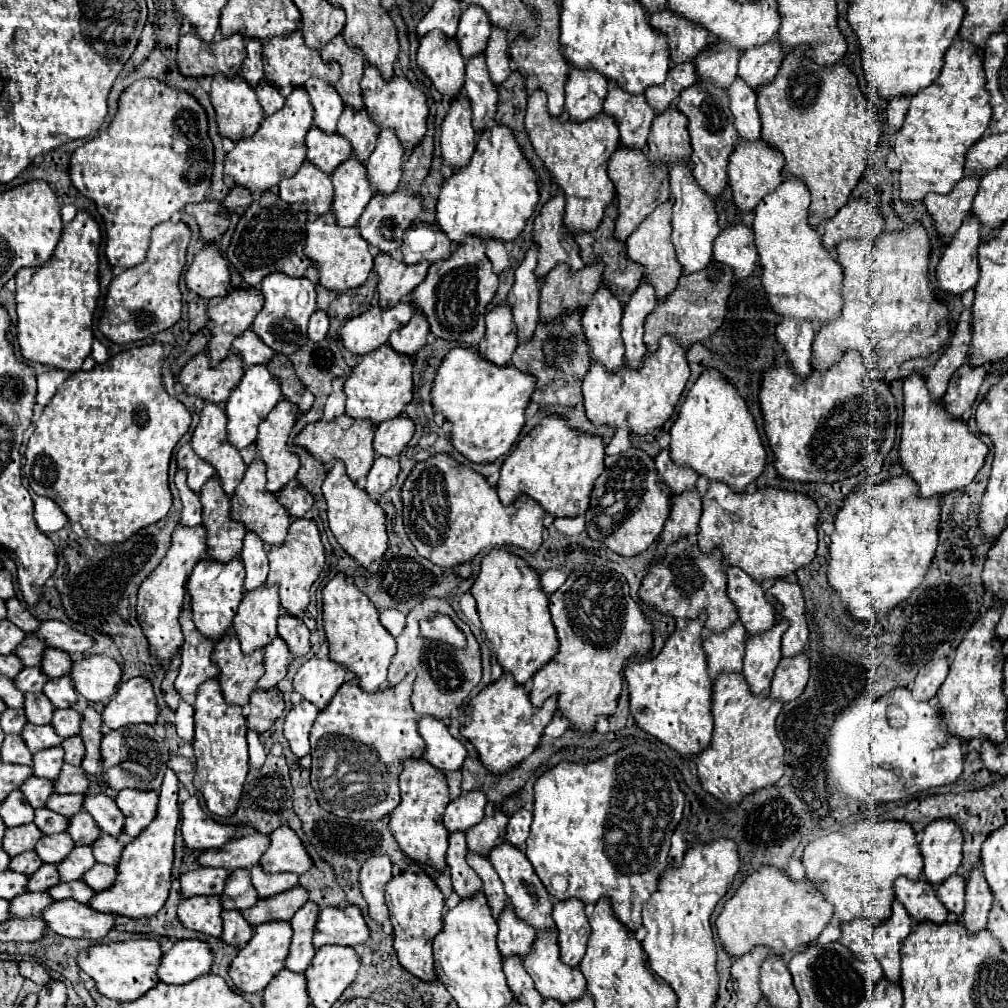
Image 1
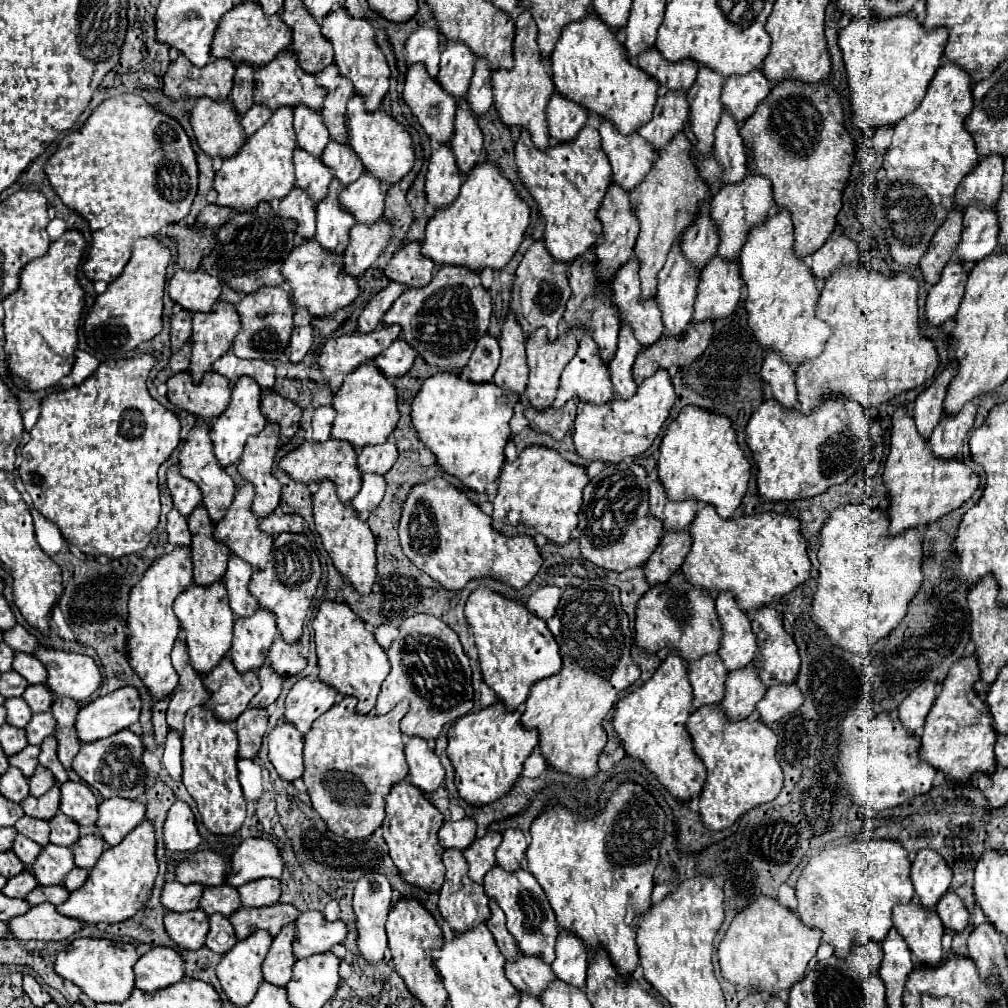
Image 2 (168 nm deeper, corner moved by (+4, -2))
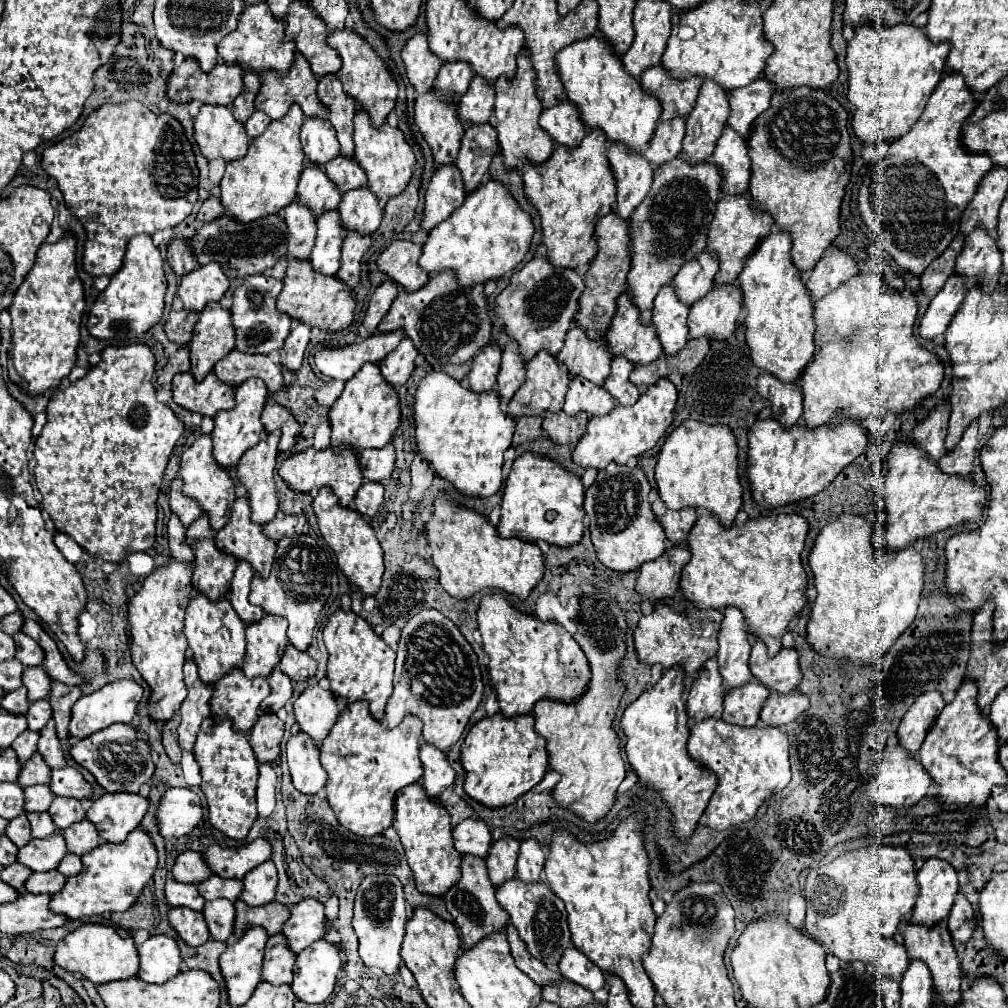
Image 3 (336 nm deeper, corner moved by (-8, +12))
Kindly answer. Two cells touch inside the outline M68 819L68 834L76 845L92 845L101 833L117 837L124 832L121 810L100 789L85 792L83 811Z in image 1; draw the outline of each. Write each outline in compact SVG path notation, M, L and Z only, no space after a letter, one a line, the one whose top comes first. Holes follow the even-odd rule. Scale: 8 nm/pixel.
M102 790L85 792L83 811L92 816L101 833L117 837L124 832L125 818L121 810Z
M77 812L68 819L68 834L74 844L92 845L101 836L101 830L87 812Z

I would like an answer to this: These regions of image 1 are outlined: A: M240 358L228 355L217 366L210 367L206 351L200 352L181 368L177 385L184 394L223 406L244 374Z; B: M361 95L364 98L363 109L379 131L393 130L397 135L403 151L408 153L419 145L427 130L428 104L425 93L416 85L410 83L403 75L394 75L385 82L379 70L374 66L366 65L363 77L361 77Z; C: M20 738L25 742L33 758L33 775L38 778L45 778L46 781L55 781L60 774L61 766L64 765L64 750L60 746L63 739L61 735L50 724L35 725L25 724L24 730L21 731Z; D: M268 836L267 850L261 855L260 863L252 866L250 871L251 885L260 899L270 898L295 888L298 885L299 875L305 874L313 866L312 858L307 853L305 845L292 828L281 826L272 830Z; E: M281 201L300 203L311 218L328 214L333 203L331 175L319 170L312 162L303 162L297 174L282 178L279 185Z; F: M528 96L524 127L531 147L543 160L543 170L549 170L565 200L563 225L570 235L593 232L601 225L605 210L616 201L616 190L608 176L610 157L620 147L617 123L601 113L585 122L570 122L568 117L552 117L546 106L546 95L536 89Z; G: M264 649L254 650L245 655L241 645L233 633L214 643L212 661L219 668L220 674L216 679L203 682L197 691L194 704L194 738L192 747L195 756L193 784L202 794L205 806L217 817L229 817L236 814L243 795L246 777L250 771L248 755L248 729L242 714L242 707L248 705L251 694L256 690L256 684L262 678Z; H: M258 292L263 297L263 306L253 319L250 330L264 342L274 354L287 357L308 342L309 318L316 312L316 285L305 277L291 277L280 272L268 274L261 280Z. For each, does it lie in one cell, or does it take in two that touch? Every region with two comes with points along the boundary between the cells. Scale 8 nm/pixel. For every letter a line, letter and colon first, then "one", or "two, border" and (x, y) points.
A: one
B: one
C: two, border (59, 745), (52, 745), (31, 754)
D: two, border (260, 863), (260, 867), (267, 873), (288, 871), (298, 875)
E: one
F: one
G: two, border (216, 678), (222, 697), (231, 704), (242, 706)
H: one

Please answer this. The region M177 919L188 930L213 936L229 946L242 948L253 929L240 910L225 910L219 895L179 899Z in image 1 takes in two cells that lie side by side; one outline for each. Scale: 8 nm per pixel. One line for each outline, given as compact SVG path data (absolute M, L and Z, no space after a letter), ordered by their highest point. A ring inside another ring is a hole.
M219 895L179 899L177 919L188 930L218 938L222 931Z
M225 910L221 912L222 931L218 939L229 946L242 948L253 935L253 929L240 910Z

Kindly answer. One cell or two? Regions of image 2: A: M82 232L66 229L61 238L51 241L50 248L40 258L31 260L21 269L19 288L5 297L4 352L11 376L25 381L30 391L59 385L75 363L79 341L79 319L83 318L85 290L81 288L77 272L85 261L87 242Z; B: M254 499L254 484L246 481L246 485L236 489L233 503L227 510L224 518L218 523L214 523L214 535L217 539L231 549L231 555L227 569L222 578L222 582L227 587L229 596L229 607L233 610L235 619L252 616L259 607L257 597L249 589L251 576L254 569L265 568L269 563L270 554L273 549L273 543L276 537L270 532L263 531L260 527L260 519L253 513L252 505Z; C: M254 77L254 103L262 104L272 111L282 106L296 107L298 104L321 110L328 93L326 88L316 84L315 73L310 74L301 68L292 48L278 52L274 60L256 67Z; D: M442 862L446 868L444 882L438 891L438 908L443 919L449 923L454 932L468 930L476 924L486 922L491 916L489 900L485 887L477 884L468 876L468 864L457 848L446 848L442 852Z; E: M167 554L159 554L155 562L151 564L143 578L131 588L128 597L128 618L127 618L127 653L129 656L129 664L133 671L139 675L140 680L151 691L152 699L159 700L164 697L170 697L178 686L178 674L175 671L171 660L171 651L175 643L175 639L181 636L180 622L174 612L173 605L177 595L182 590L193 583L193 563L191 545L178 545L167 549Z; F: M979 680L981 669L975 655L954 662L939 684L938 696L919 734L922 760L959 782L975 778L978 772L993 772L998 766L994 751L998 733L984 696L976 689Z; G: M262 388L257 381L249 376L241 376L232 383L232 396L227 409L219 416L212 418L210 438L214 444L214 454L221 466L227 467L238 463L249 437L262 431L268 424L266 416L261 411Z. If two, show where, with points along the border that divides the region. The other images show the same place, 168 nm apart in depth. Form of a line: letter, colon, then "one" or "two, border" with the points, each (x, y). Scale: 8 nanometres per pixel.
A: one
B: two, border (232, 554), (236, 553), (242, 559), (248, 561), (254, 568)
C: one
D: one
E: one
F: one
G: one

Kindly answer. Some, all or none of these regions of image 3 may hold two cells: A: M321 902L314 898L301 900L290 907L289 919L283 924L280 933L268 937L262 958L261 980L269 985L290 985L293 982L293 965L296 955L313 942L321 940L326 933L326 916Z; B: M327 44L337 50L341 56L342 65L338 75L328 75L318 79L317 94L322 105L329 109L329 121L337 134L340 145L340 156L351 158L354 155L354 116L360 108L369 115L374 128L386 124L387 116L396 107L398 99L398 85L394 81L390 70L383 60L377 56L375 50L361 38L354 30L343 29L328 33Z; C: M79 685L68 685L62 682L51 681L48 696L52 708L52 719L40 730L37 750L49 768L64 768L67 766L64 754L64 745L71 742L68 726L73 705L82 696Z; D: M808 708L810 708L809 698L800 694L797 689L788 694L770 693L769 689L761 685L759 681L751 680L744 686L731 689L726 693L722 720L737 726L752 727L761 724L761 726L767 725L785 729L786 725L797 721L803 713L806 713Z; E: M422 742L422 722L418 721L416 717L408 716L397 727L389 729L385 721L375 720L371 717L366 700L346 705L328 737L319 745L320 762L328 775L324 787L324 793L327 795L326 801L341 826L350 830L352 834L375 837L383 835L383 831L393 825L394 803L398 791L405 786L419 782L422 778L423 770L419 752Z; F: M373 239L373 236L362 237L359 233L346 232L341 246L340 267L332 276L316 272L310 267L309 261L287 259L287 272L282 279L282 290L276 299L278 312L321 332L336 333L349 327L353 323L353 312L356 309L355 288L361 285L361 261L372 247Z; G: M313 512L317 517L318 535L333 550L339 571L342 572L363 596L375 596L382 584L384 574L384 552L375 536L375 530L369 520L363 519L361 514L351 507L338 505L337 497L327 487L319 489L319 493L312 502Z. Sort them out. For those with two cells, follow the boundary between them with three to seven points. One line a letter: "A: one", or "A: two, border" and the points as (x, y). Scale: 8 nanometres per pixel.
A: two, border (279, 934), (284, 938), (285, 944), (296, 954)
B: two, border (338, 75), (342, 89), (359, 107)
C: two, border (52, 719), (55, 724), (56, 736), (63, 745)
D: two, border (770, 693), (759, 712), (759, 723)
E: one
F: two, border (334, 274), (344, 283), (354, 292)
G: one

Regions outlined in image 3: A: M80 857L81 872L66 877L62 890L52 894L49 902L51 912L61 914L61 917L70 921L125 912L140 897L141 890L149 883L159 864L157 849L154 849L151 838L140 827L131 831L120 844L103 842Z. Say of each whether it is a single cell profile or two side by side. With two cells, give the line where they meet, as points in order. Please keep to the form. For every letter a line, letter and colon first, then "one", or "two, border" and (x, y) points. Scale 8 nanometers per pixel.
A: one

